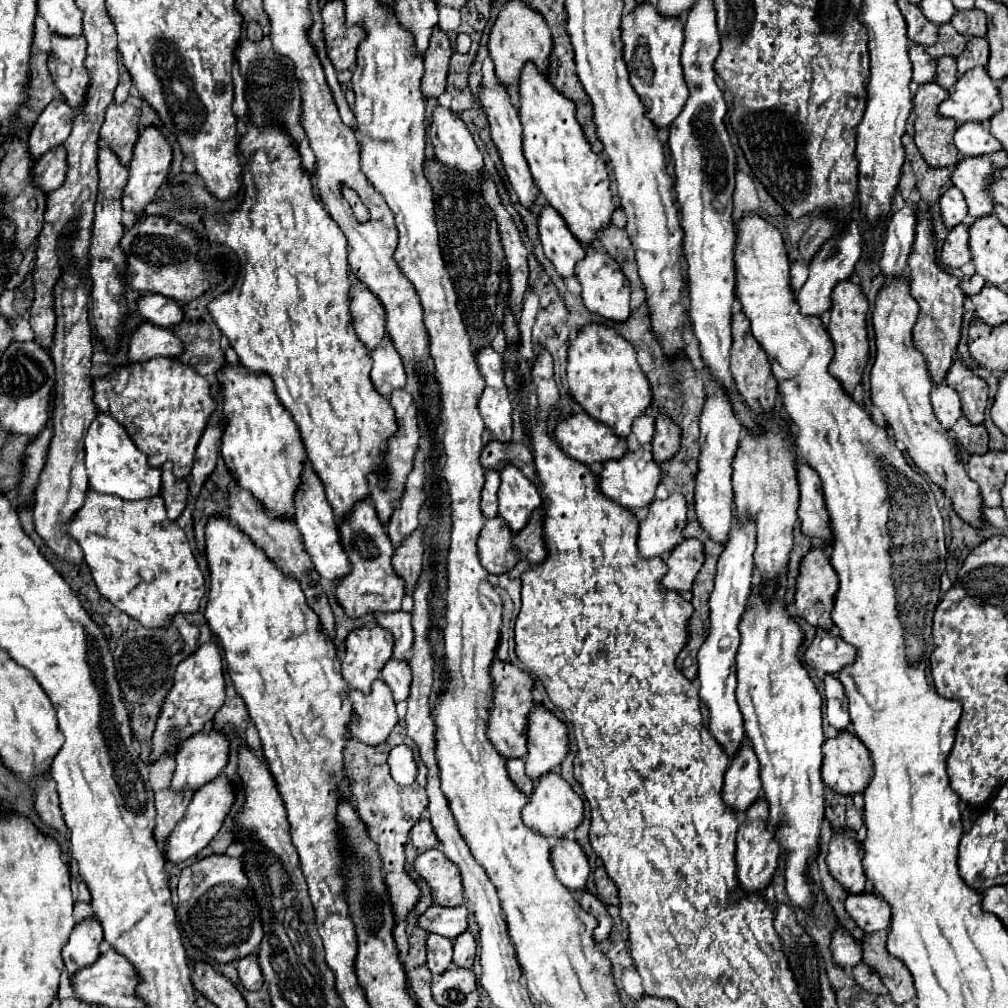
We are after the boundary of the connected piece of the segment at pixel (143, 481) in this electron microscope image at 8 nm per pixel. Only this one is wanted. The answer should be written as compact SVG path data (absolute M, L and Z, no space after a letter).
M99 413L89 427L89 443L85 443L85 463L89 475L89 487L99 493L111 493L125 501L137 501L161 495L161 469L149 467L145 453L141 453L123 425L117 425L107 413Z

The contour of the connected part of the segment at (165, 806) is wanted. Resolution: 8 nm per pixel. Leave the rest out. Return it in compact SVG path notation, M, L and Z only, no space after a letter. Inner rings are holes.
M163 789L155 793L155 809L157 809L157 825L155 825L155 839L167 839L179 819L185 815L187 805L193 799L195 789ZM175 823L175 825L173 825Z

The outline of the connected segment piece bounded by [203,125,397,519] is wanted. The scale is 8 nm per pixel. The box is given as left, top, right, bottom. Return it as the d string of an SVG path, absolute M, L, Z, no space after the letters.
M249 125L239 149L247 159L243 167L245 199L237 211L207 215L203 221L211 243L227 245L237 253L241 271L235 287L209 303L209 313L229 339L239 363L249 371L271 377L277 399L301 431L309 461L325 487L335 517L347 519L359 501L369 499L367 475L375 473L381 479L381 473L385 473L383 453L387 439L397 431L389 401L375 391L369 377L369 349L359 341L349 317L347 295L353 279L347 263L347 241L337 223L325 213L325 207L313 197L311 181L301 169L299 151L289 149L289 141L281 133L261 133L261 129Z

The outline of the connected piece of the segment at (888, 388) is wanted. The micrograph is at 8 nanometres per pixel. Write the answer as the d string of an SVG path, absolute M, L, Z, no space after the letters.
M887 281L877 295L873 311L877 355L871 369L871 401L885 415L885 421L893 429L893 437L905 445L911 461L953 501L957 515L971 527L981 529L985 521L979 485L969 479L965 467L959 463L957 441L951 439L949 431L937 421L931 407L929 393L933 389L933 381L929 379L925 357L915 349L911 335L917 313L919 305L911 297L907 281Z

